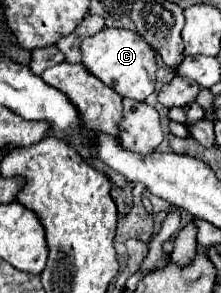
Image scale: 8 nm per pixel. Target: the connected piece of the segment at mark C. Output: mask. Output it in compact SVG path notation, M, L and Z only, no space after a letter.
M103 28L101 32L85 38L81 42L81 50L81 62L85 64L85 68L117 94L133 100L145 100L155 90L157 52L137 32L125 28Z

